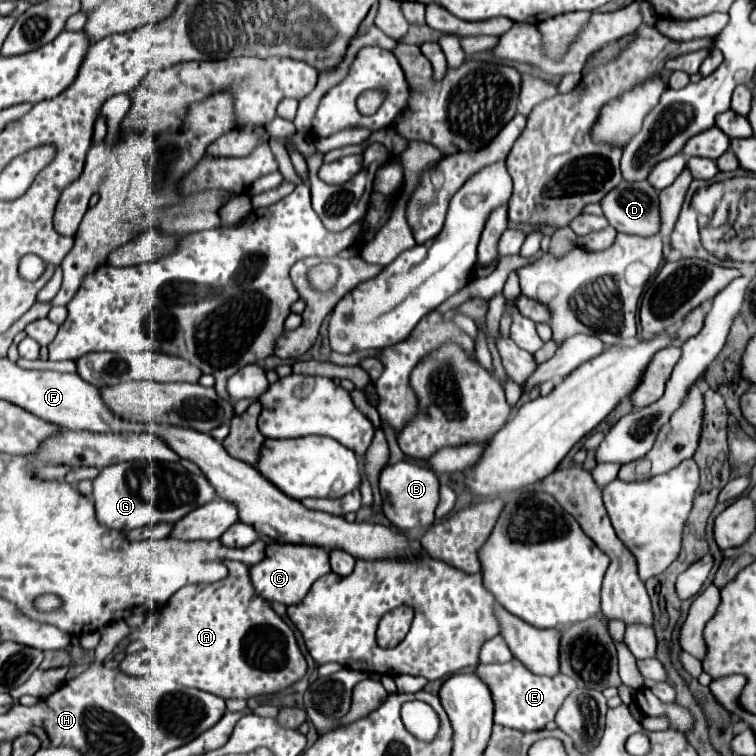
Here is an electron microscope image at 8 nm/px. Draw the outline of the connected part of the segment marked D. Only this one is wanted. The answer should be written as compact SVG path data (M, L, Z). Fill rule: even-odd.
M620 182L602 202L610 226L624 234L654 236L660 232L658 190L650 182Z

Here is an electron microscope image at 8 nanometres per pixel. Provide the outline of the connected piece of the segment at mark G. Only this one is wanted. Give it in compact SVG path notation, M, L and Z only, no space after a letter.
M146 460L120 462L102 468L92 484L96 520L116 530L132 530L156 522L178 522L178 518L184 518L188 512L214 498L210 482L202 474L184 472L180 462L162 462L162 466Z

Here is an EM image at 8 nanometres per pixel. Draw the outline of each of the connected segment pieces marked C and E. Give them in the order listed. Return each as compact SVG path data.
M272 542L266 548L264 562L250 568L250 578L258 596L262 596L268 602L280 602L292 606L302 602L304 596L310 592L312 584L330 572L332 568L326 550L316 550L314 546L288 546Z
M512 660L506 664L492 664L492 666L478 666L476 672L492 684L492 696L496 698L496 710L494 710L494 722L516 728L520 732L532 732L542 730L548 722L554 720L556 712L564 704L564 700L570 696L572 690L578 688L576 680L558 672L552 676L538 676L530 672L520 660Z

